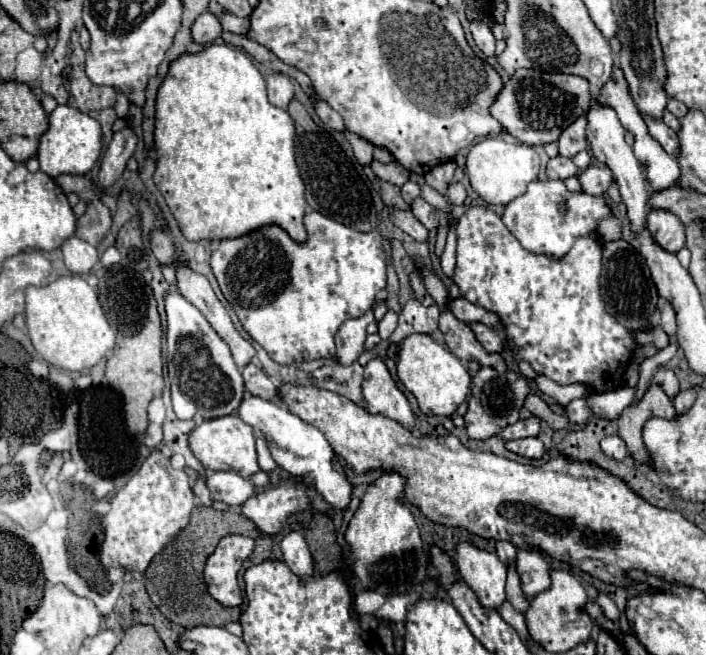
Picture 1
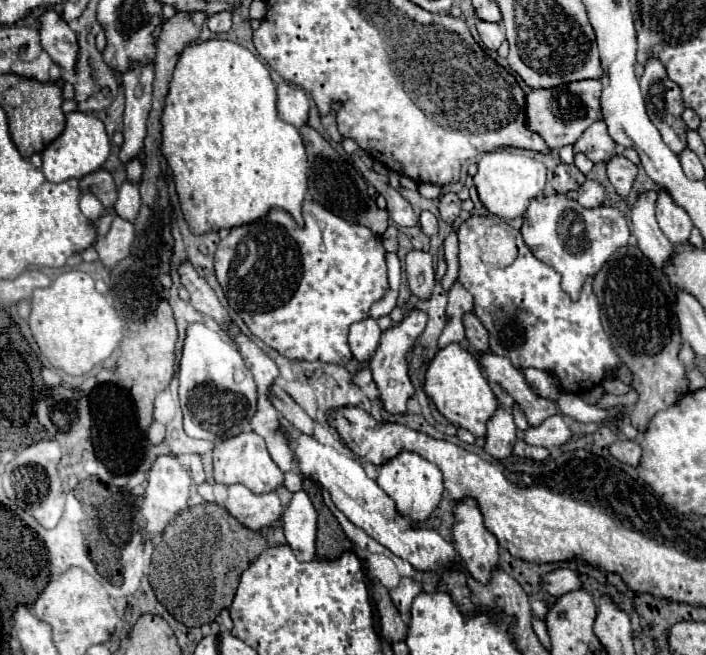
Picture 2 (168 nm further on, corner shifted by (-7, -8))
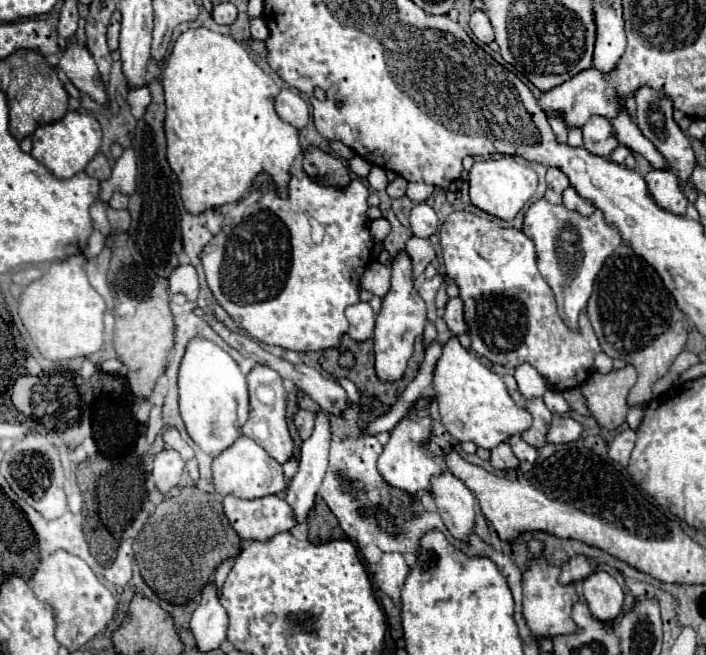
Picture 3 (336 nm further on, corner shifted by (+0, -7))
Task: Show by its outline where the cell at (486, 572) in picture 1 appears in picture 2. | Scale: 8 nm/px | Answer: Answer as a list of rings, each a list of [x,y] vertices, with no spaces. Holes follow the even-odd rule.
[[[463,498],[455,502],[453,516],[455,550],[471,576],[487,584],[491,570],[497,566],[499,560],[497,538],[485,528],[483,514],[475,498]]]

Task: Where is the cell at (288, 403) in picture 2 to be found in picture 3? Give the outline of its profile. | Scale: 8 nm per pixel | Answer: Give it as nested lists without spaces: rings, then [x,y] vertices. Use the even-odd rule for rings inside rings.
[[[298,409],[296,415],[294,415],[294,423],[296,423],[296,429],[298,429],[300,437],[308,439],[312,435],[312,429],[314,429],[314,413]]]

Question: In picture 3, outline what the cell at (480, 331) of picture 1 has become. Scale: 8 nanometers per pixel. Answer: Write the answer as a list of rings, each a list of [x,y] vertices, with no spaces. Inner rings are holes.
[[[450,299],[446,305],[446,313],[444,313],[444,321],[448,325],[448,329],[454,335],[462,335],[468,333],[468,325],[464,321],[464,307],[462,307],[462,299]]]

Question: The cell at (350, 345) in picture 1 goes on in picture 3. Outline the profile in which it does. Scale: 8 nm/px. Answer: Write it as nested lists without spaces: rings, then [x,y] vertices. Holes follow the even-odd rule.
[[[360,301],[356,305],[350,305],[346,309],[346,317],[348,317],[348,323],[350,323],[348,335],[354,341],[368,341],[368,339],[372,339],[372,333],[374,333],[374,313],[372,313],[370,303],[362,303]]]

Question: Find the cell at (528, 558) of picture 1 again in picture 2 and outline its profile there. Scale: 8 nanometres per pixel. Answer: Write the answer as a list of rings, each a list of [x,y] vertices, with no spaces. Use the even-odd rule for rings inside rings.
[[[559,568],[559,570],[553,570],[553,572],[545,574],[541,578],[541,586],[543,586],[545,592],[549,592],[549,594],[553,594],[553,596],[559,598],[559,596],[563,596],[567,592],[583,588],[583,582],[581,582],[577,570]]]

